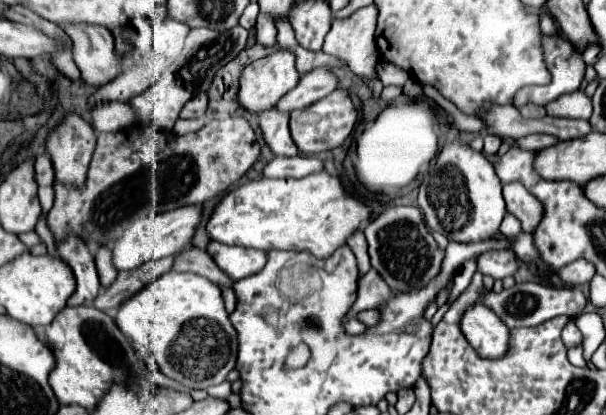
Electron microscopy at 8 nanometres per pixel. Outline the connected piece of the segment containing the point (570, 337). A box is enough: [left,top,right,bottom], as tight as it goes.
[562,319,582,347]

